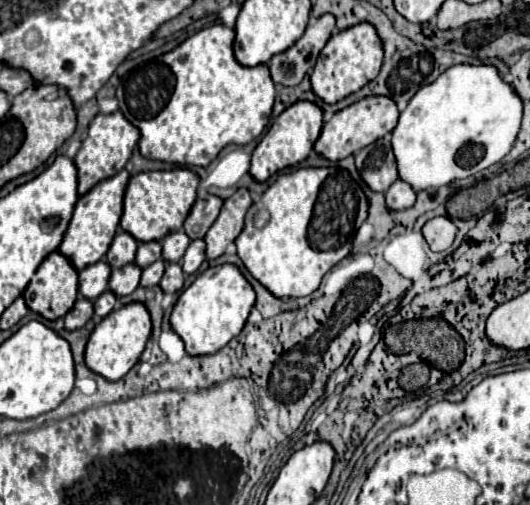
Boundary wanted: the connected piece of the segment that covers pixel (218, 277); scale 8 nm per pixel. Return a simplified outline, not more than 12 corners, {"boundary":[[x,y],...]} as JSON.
{"boundary":[[234,264],[202,272],[170,326],[190,356],[242,332],[256,294]]}

